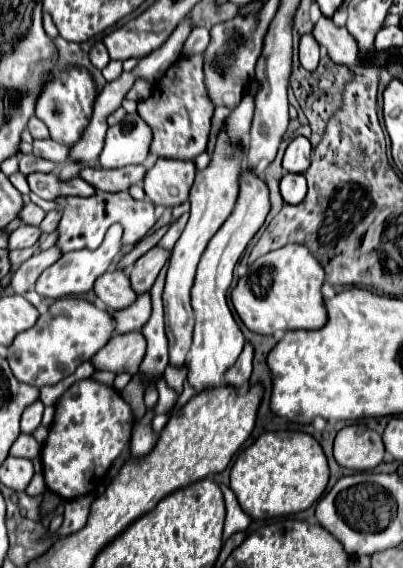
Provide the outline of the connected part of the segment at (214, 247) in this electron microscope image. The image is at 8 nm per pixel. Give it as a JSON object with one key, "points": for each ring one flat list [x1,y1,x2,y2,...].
{"points":[[243,169,239,179,239,197,235,203,233,213,221,225,217,235,209,241,209,247,205,249,205,255,201,257,201,263,197,267,195,283,193,283,193,295,191,305,195,311,195,333,193,333,193,345,187,355,187,381,195,389,195,393,219,387,223,383,225,373,235,365,237,357,243,351,245,337,235,323,229,305,227,305,227,289,231,285,233,267,237,265,239,257,243,255,247,243,253,239,253,235,261,229,265,223,265,217,269,213,269,189,261,181,259,175]]}

